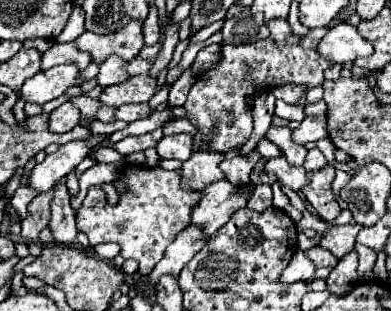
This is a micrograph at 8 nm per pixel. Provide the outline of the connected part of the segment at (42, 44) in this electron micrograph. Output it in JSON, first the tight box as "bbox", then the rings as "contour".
{"bbox":[23,38,54,53],"contour":[[[37,38],[37,39],[30,39],[23,42],[24,48],[36,48],[41,53],[44,53],[54,44],[54,40],[48,40],[46,38]]]}

